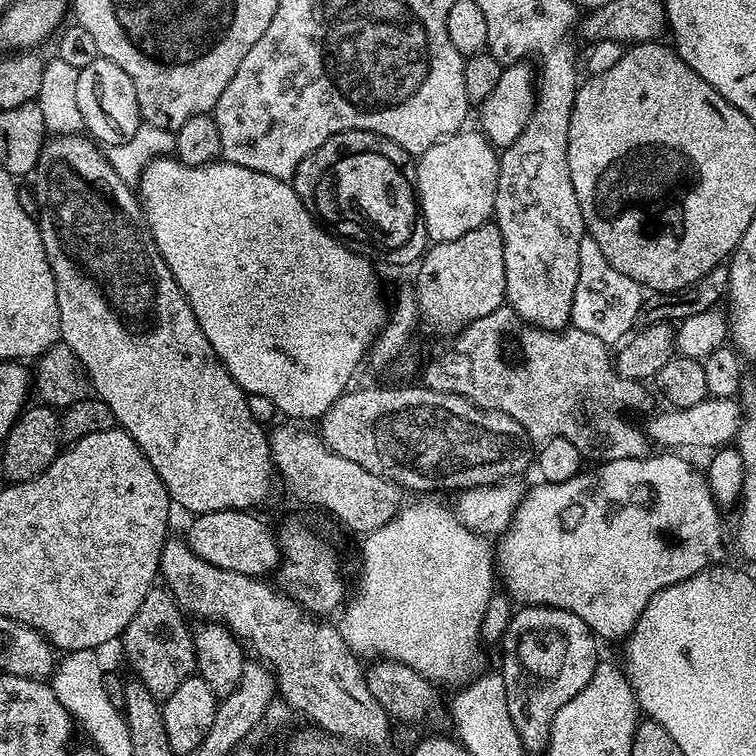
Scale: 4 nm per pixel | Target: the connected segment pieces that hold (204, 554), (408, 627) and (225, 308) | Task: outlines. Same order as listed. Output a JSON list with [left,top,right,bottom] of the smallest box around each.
[[186,508,282,578],[338,498,494,682],[138,158,389,421]]

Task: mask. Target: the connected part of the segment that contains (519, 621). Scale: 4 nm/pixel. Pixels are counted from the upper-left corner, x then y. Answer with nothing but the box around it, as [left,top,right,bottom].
[502,604,598,754]

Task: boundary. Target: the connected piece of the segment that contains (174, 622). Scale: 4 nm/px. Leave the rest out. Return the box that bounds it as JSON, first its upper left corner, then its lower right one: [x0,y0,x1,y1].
[122,586,196,702]

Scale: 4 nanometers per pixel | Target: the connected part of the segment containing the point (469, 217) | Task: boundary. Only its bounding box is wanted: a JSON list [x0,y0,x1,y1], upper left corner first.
[416,130,500,244]

